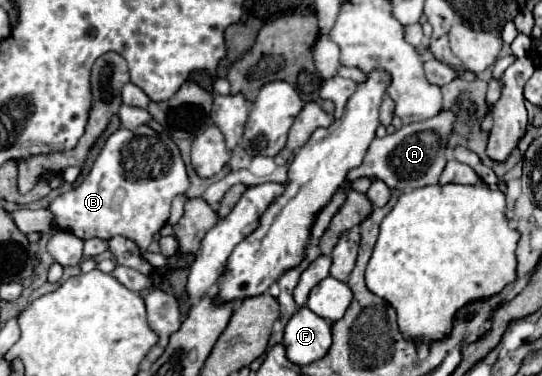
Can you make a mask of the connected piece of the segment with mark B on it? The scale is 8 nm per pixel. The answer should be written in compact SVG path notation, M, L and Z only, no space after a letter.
M141 125L135 131L115 131L107 139L83 183L61 193L47 205L47 209L51 211L57 229L69 231L79 239L129 237L137 241L145 259L153 267L163 267L167 259L163 255L147 253L147 247L153 241L153 235L167 223L173 197L185 193L187 187L189 179L179 147L167 135L153 131L149 125Z

